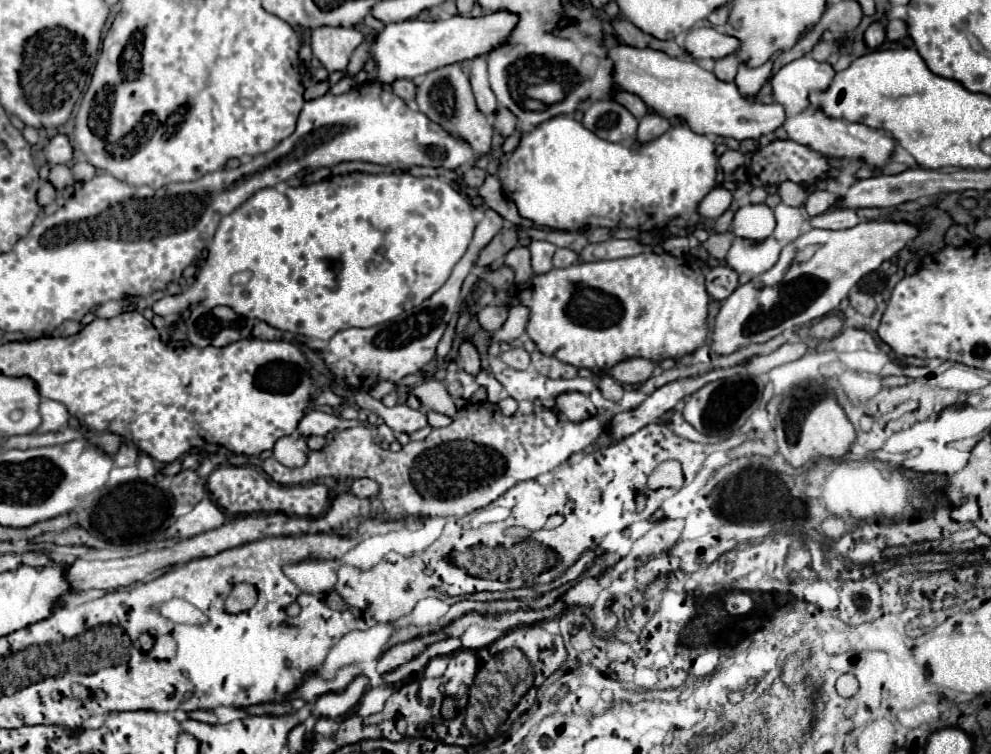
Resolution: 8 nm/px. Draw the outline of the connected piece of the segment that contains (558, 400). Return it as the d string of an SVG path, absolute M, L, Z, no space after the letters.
M561 393L555 397L555 409L567 417L569 421L583 421L583 417L591 417L595 413L593 403L583 393Z

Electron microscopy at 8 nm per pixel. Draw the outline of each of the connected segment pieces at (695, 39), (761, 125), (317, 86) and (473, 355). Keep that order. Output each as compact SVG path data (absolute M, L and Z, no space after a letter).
M705 25L691 29L685 37L683 49L693 57L699 59L723 59L727 55L733 55L741 47L741 41L737 37L731 37L727 33L721 33L717 27Z
M605 37L605 45L609 49L609 57L615 63L615 83L639 95L647 107L655 113L667 113L667 117L681 117L691 125L691 129L699 129L699 133L715 133L721 137L733 137L737 141L755 139L761 135L769 135L779 129L785 119L785 107L781 103L759 103L741 95L735 83L719 81L713 73L705 71L699 63L669 57L663 51L653 49L635 49L623 43L617 43L615 37Z
M321 81L321 83L313 83L307 87L305 91L305 101L311 101L311 99L317 99L321 95L325 95L329 91L329 83L327 81Z
M463 337L463 341L459 343L459 349L457 349L457 355L459 355L459 365L461 365L467 373L471 373L471 375L479 373L479 369L481 369L481 359L479 359L479 353L477 353L477 349L475 349L475 345L471 343L469 337Z

